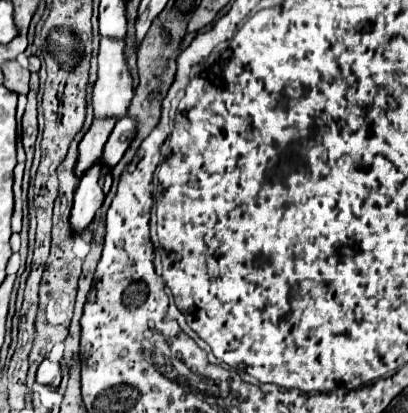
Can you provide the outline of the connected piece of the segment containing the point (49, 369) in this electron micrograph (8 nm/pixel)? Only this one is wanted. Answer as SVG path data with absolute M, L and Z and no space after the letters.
M43 360L41 366L39 366L39 370L37 370L35 382L37 384L43 384L43 386L59 388L59 384L61 384L61 368L59 368L59 364L53 364L49 360Z

